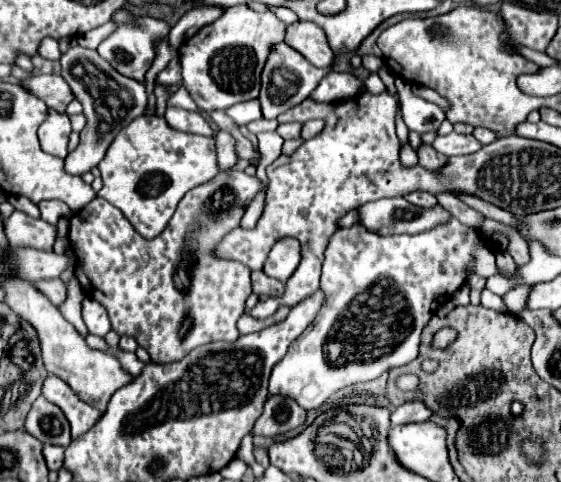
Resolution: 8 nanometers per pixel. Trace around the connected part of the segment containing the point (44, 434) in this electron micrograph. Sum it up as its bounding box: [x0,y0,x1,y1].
[26,396,72,448]

